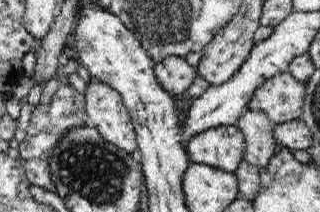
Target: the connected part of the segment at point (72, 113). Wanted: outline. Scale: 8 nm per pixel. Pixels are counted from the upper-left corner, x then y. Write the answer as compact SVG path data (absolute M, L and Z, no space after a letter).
M62 86L53 95L51 102L42 104L32 114L28 132L23 142L19 144L22 165L25 167L27 178L30 183L39 185L47 191L57 192L55 184L50 179L50 168L52 165L51 153L63 139L63 135L71 129L90 125L85 109L85 96L79 94L72 86Z

